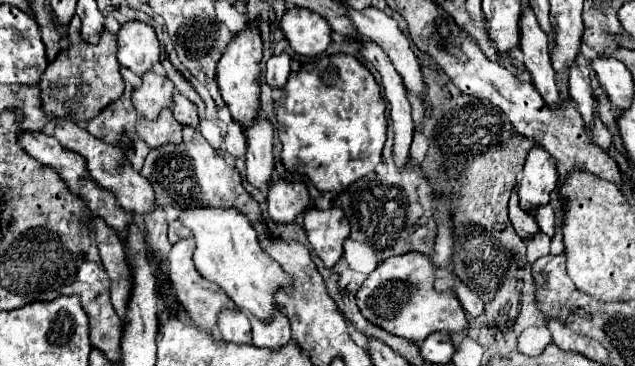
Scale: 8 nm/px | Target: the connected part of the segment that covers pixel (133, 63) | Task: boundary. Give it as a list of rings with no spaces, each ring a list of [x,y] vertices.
[[[130,20],[120,26],[118,34],[118,62],[136,74],[144,74],[160,58],[160,44],[152,26]]]

